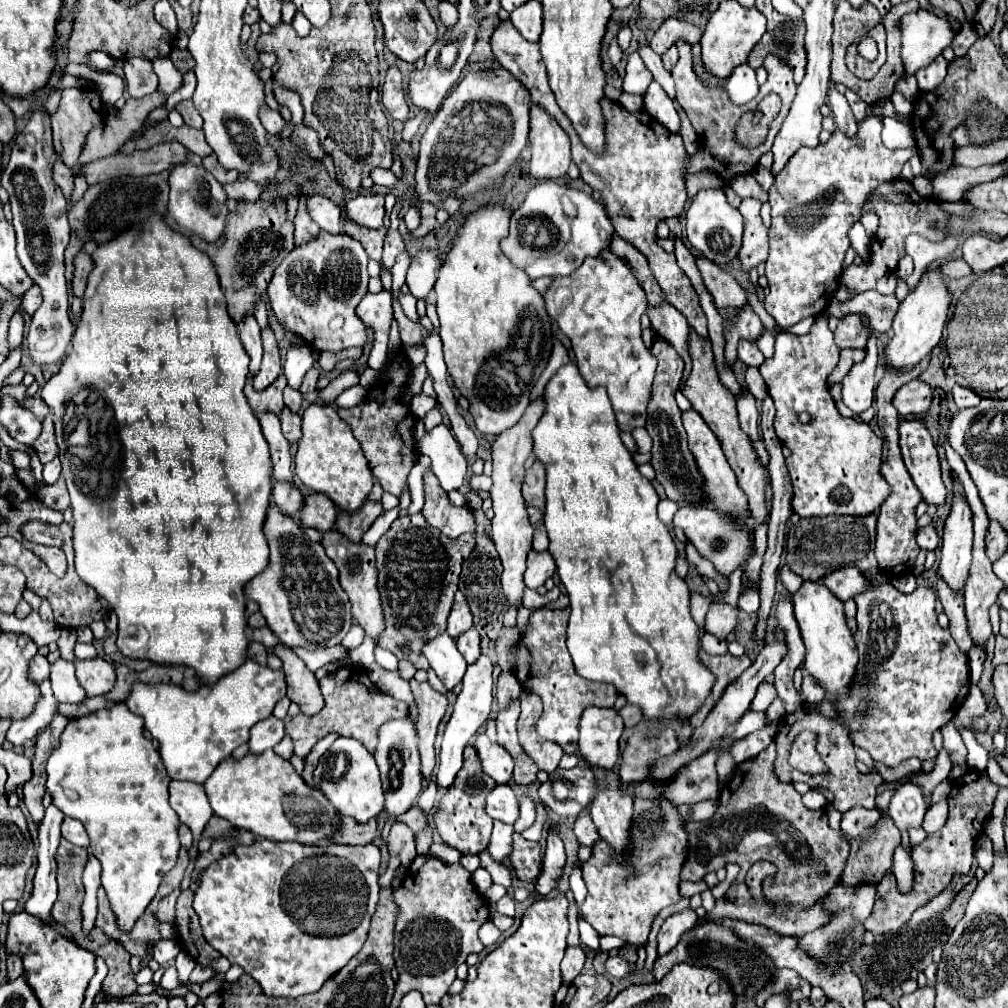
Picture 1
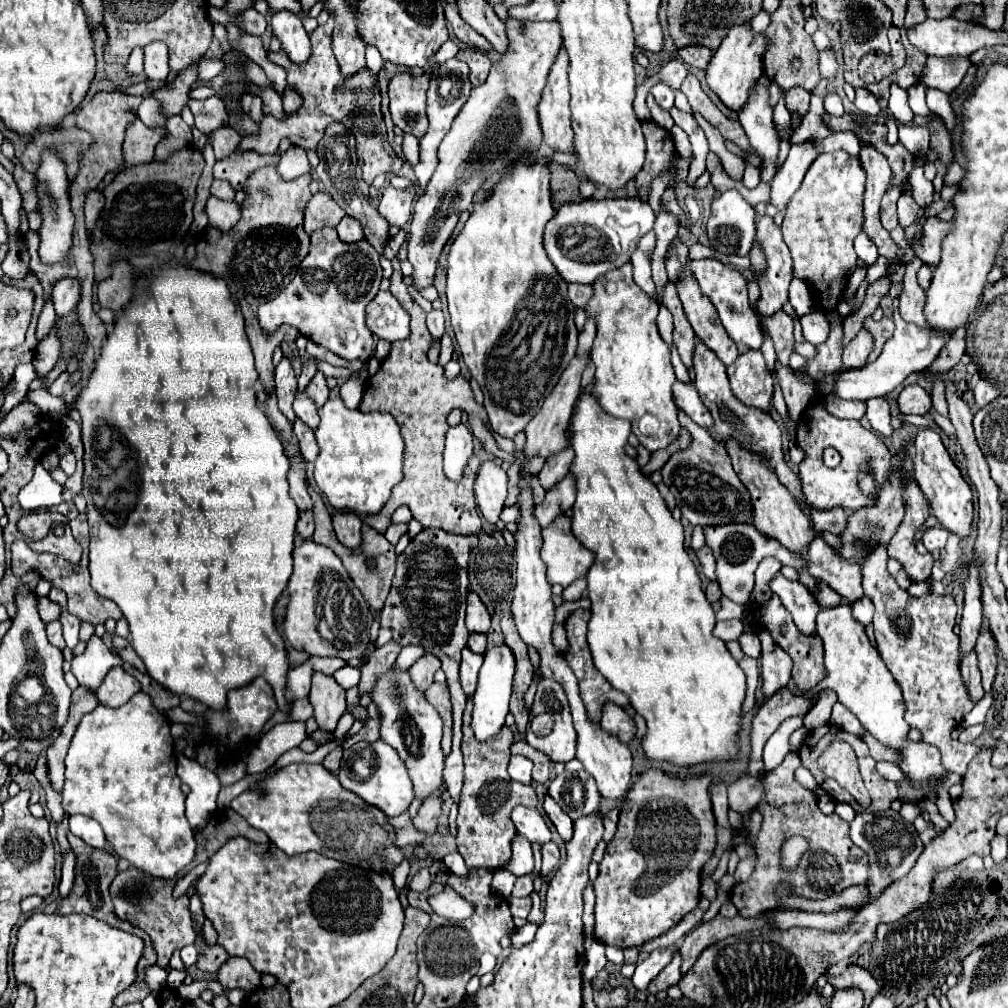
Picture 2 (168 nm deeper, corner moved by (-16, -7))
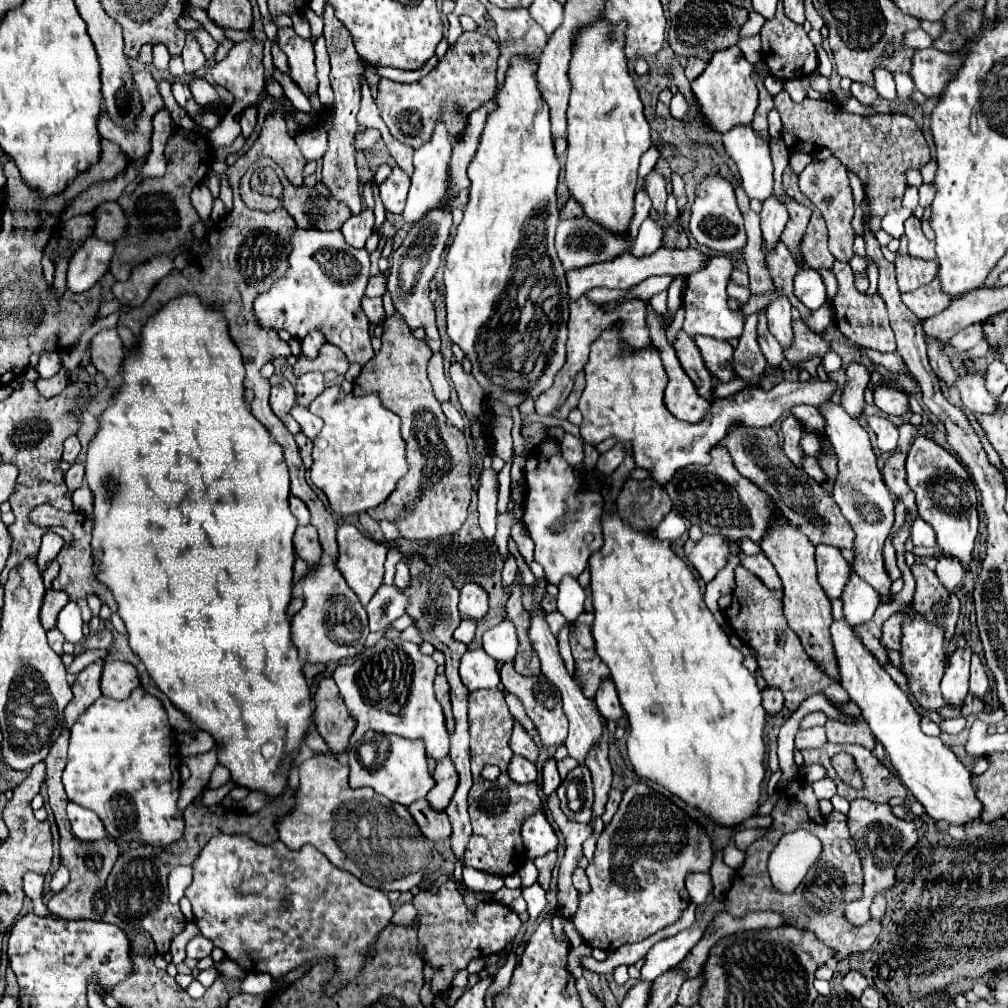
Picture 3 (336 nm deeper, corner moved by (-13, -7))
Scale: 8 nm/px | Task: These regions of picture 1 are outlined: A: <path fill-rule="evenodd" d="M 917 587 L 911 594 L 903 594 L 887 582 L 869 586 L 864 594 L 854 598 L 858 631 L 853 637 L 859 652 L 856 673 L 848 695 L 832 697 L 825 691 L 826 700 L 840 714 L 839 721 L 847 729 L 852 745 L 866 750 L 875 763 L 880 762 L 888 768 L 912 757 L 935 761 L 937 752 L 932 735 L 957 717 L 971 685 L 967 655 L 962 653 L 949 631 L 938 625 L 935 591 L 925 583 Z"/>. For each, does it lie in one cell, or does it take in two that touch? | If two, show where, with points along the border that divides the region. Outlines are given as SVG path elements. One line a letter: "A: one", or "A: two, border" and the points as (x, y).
A: one

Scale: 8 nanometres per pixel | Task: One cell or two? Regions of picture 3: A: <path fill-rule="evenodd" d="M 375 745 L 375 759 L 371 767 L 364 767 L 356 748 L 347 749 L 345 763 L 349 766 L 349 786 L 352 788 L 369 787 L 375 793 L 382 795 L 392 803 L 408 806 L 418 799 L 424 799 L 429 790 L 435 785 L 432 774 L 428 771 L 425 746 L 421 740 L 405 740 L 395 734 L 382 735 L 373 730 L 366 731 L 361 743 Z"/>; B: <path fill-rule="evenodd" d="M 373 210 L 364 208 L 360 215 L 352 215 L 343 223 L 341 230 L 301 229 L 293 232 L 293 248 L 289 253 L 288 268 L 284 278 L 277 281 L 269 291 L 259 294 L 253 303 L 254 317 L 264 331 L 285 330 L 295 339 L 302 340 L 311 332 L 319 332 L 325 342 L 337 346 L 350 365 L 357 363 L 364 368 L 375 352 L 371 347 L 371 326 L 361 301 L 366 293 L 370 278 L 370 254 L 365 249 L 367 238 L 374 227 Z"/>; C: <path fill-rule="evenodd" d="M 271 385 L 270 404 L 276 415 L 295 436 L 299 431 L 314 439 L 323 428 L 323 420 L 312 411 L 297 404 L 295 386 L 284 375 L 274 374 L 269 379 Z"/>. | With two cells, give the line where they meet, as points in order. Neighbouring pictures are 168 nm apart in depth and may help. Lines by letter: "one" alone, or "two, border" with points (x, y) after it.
A: one
B: two, border (340, 230), (346, 242), (355, 247), (363, 247)
C: two, border (296, 404), (289, 412), (300, 430)

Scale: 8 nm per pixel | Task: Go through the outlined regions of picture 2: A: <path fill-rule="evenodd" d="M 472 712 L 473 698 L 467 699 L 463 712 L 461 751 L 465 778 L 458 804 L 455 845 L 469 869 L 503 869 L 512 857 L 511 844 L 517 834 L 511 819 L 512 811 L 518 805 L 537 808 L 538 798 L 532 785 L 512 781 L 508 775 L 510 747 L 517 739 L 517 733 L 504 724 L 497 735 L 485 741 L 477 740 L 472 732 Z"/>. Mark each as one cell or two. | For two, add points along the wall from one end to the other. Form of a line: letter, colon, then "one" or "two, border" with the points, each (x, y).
A: one

